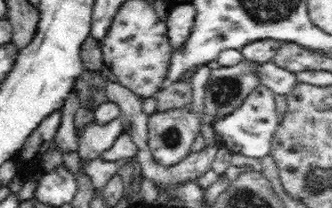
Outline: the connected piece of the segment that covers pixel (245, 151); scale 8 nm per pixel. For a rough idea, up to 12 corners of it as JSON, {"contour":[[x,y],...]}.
{"contour":[[259,85],[210,123],[222,147],[261,160],[279,126],[274,92]]}

